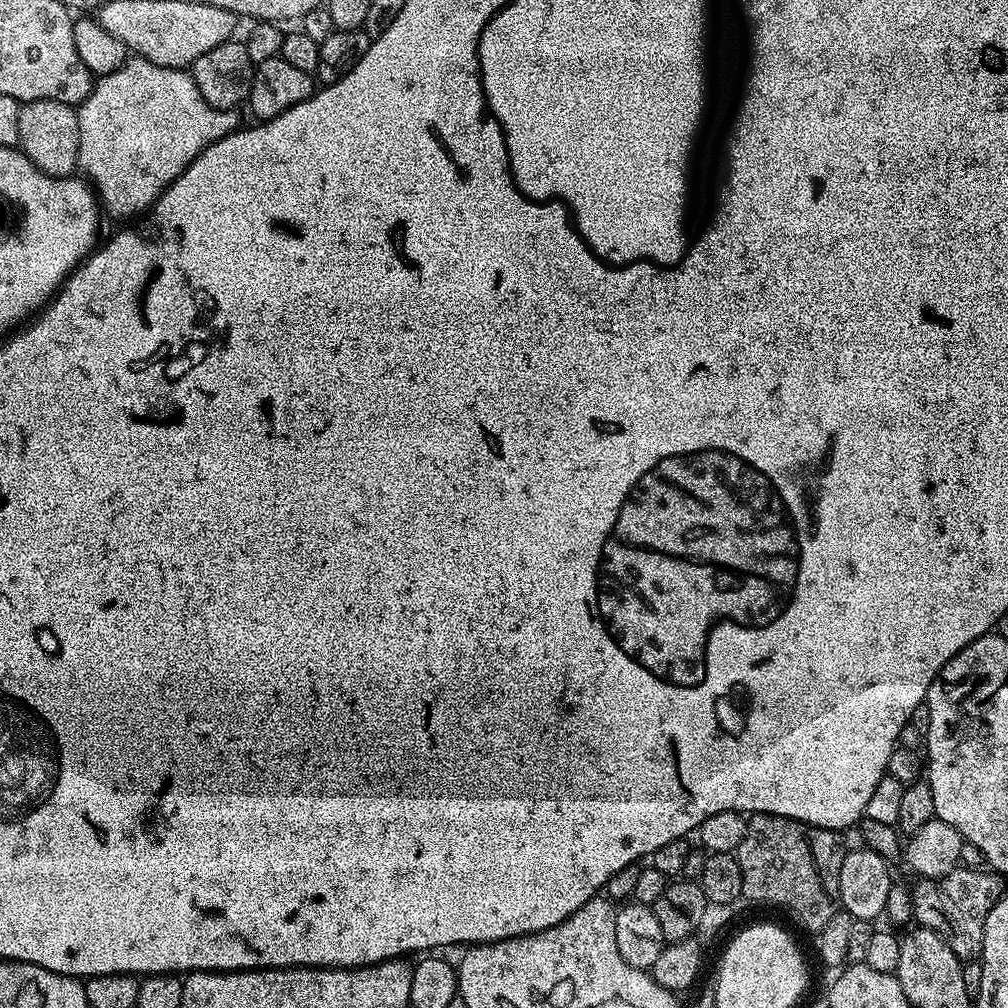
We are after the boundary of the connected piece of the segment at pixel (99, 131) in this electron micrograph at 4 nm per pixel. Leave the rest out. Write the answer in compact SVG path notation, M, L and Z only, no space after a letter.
M133 55L125 60L122 66L118 66L118 70L114 70L110 74L99 77L93 83L90 94L76 108L76 117L78 118L78 168L79 171L86 177L87 183L91 184L93 192L99 207L105 213L108 212L116 220L124 220L120 222L128 222L131 216L139 217L141 214L147 213L163 192L170 187L174 181L182 174L182 170L186 170L186 166L190 166L190 162L194 162L194 158L198 158L198 154L206 146L210 146L214 142L218 142L218 138L229 136L231 132L235 132L241 127L241 113L230 108L212 108L210 102L206 102L206 98L202 98L202 94L198 94L198 86L194 82L191 71L182 68L167 68L161 64L150 62L146 58L138 55Z

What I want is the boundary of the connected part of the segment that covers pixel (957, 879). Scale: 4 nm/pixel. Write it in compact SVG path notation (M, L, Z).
M958 866L938 882L921 879L919 883L912 892L915 923L921 928L929 928L938 933L961 962L975 961L982 950L986 914L990 914L1002 895L1001 877L988 870Z

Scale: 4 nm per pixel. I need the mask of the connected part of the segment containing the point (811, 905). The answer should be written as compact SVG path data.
M757 812L748 816L748 829L746 830L746 838L742 838L742 846L738 846L738 850L734 854L741 867L742 872L742 890L743 899L757 900L760 904L773 904L776 908L785 908L786 911L792 912L792 916L804 928L809 928L812 934L819 933L822 926L826 926L826 922L830 922L830 918L834 918L834 914L838 910L840 904L839 896L839 875L841 873L842 860L845 856L845 848L841 837L837 835L833 829L819 828L818 826L810 826L806 822L798 822L794 818L786 818L785 816L775 816L774 814L762 814Z

